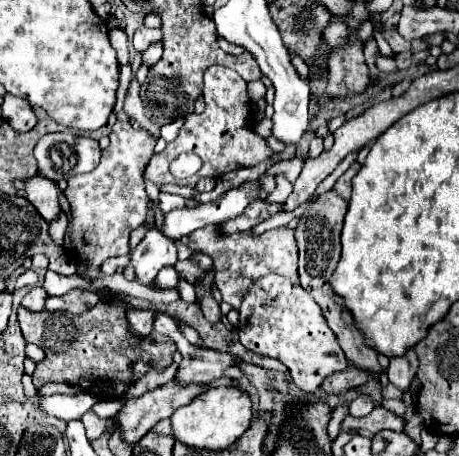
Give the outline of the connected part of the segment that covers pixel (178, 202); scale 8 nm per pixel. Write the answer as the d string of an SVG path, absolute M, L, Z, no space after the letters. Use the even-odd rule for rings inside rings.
M160 193L158 195L158 207L160 207L162 213L168 213L168 211L184 207L184 205L186 205L186 199L180 197L180 195L170 195L170 193Z

